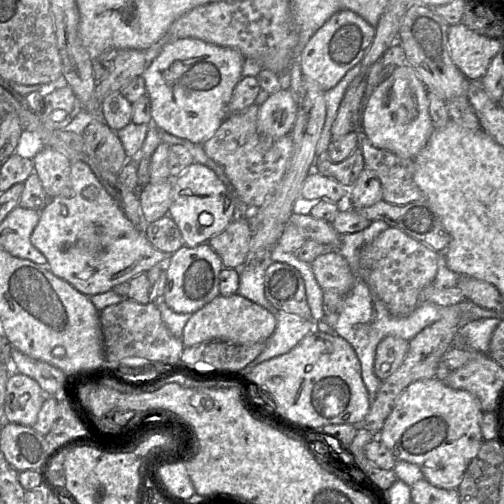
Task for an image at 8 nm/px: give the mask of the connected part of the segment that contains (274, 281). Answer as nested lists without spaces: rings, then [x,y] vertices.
[[[272,262],[265,271],[264,293],[277,310],[312,320],[304,280],[293,266]]]

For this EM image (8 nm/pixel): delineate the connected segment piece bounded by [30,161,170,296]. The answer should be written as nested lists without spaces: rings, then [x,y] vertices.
[[[71,161],[67,189],[61,195],[49,199],[40,210],[39,222],[30,240],[32,245],[46,257],[50,271],[86,296],[102,294],[118,284],[129,282],[133,277],[146,273],[155,265],[165,264],[170,256],[155,248],[143,230],[130,222],[89,165],[83,161]]]

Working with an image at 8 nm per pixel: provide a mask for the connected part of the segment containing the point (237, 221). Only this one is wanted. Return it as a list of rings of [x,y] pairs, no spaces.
[[[235,218],[208,244],[220,257],[225,268],[240,269],[249,261],[251,228],[245,218]]]

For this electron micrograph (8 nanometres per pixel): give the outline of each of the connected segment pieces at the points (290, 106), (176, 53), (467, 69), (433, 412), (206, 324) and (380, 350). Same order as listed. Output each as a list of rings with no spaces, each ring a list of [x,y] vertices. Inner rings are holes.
[[[281,89],[259,106],[258,131],[278,139],[291,134],[296,117],[295,97],[289,89]]]
[[[196,38],[178,39],[165,45],[141,75],[151,103],[152,124],[175,137],[203,144],[228,116],[233,91],[243,78],[244,59],[237,49]]]
[[[462,23],[449,26],[450,57],[470,81],[479,81],[502,46],[502,40],[480,35]]]
[[[436,377],[421,379],[408,385],[399,395],[377,438],[389,449],[396,461],[417,465],[424,478],[433,486],[456,490],[469,463],[484,442],[481,432],[483,413],[476,397],[470,392],[451,388]]]
[[[238,293],[229,296],[219,295],[191,314],[183,330],[182,342],[184,347],[213,340],[235,344],[266,342],[275,331],[276,326],[276,317],[264,307]]]
[[[387,336],[378,344],[374,359],[374,373],[381,381],[400,367],[408,347],[409,341],[395,336]]]

